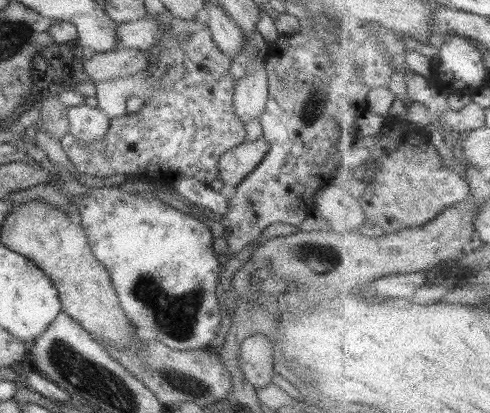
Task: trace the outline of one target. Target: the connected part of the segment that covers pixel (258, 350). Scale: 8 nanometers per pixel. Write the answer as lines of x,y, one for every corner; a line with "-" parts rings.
253,334
241,341
239,368
245,380
256,390
269,386
273,378
273,348
270,338
264,334

